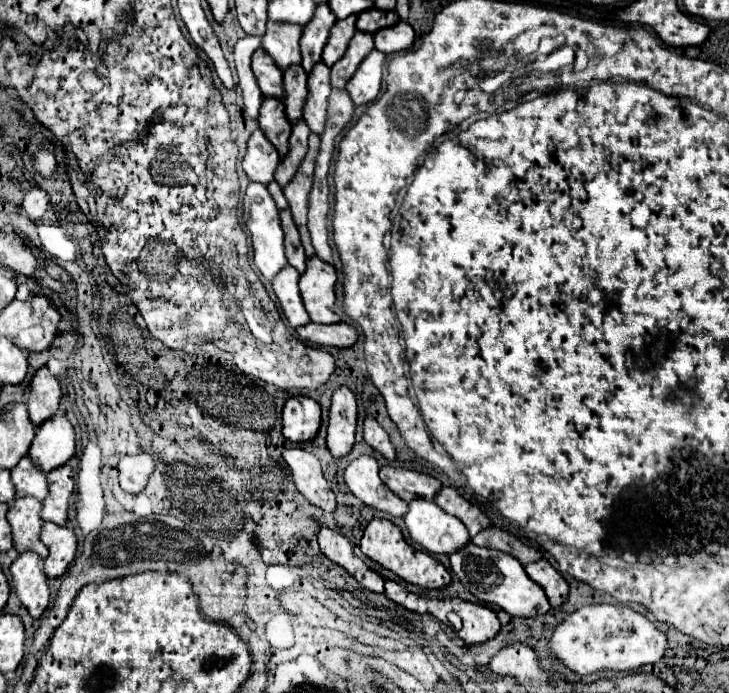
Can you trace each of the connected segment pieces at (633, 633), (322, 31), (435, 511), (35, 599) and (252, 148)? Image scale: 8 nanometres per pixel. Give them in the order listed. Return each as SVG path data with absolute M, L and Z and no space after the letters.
M594 603L570 613L550 639L550 651L570 665L572 671L588 675L600 669L630 671L648 663L656 663L668 647L666 633L656 627L648 617L628 605Z
M322 3L318 5L312 23L304 27L300 49L302 49L302 67L306 73L310 73L312 67L322 59L322 49L330 37L330 29L334 23L336 23L336 17L328 11L328 5Z
M428 499L410 501L404 523L410 531L410 537L430 553L448 555L460 549L462 543L470 541L464 523Z
M24 551L10 567L12 583L16 587L16 593L20 601L26 605L28 613L38 619L50 605L50 587L48 577L42 571L42 557Z
M256 129L248 139L248 151L242 161L246 175L250 177L250 181L268 185L270 181L274 181L274 171L278 163L280 163L278 151L272 147L266 135L260 129Z

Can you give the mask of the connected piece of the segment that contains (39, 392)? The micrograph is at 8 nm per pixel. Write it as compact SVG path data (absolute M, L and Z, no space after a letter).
M48 367L38 369L30 383L30 397L26 401L34 425L40 425L46 419L50 419L58 411L60 399L62 399L60 381L50 373Z

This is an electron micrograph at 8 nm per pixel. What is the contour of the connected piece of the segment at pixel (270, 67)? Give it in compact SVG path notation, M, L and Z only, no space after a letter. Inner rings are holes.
M258 49L252 55L252 69L258 79L258 85L264 93L264 97L272 99L284 99L284 81L282 71L276 67L276 63L266 55L264 49Z

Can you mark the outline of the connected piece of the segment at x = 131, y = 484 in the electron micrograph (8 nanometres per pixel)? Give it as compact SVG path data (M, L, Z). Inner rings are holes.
M150 453L122 457L118 463L120 487L128 493L140 493L146 489L150 475L156 469L156 459Z

